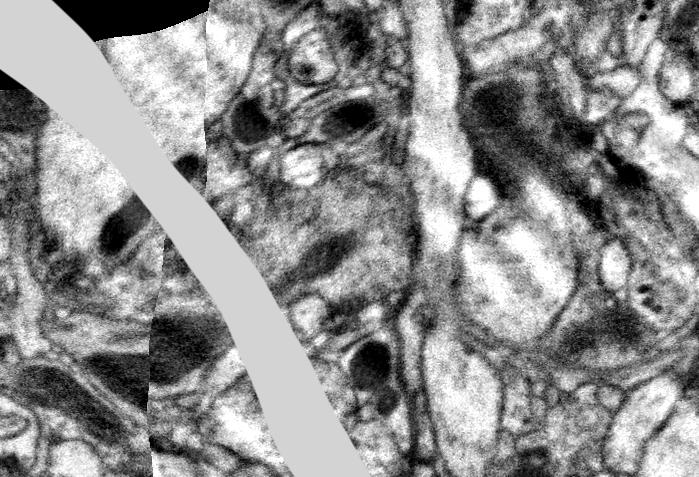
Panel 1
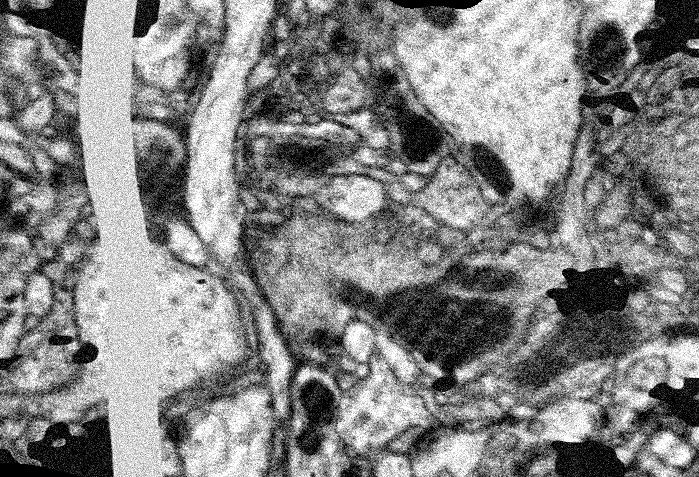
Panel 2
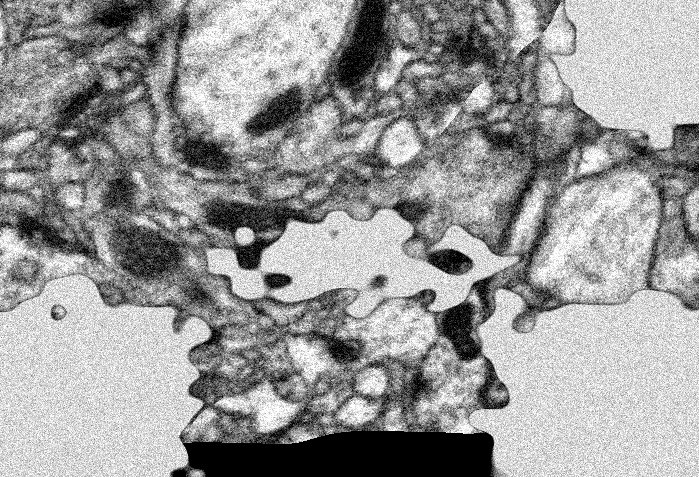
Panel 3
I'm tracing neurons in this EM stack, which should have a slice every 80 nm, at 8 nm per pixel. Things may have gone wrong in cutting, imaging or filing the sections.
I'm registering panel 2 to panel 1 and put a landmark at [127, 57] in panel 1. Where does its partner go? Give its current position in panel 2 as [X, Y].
[548, 42]

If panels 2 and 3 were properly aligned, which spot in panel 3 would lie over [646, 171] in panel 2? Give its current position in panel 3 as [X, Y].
[84, 87]

